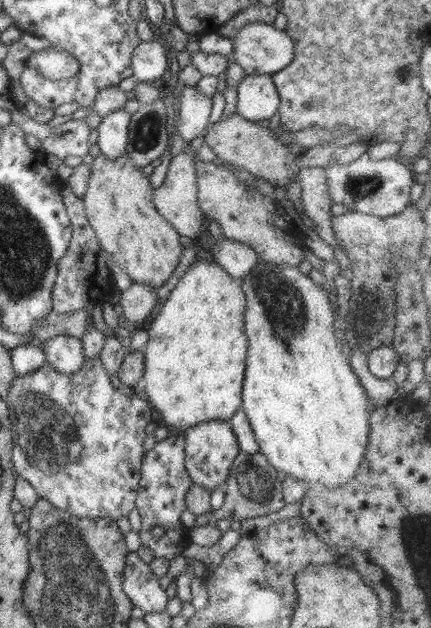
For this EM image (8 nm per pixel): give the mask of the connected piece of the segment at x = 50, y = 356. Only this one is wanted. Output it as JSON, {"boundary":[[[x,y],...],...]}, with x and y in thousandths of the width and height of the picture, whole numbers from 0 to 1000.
{"boundary":[[[135,533],[100,541],[95,549],[104,559],[104,573],[137,592],[169,596],[197,580],[190,541],[165,535]]]}

